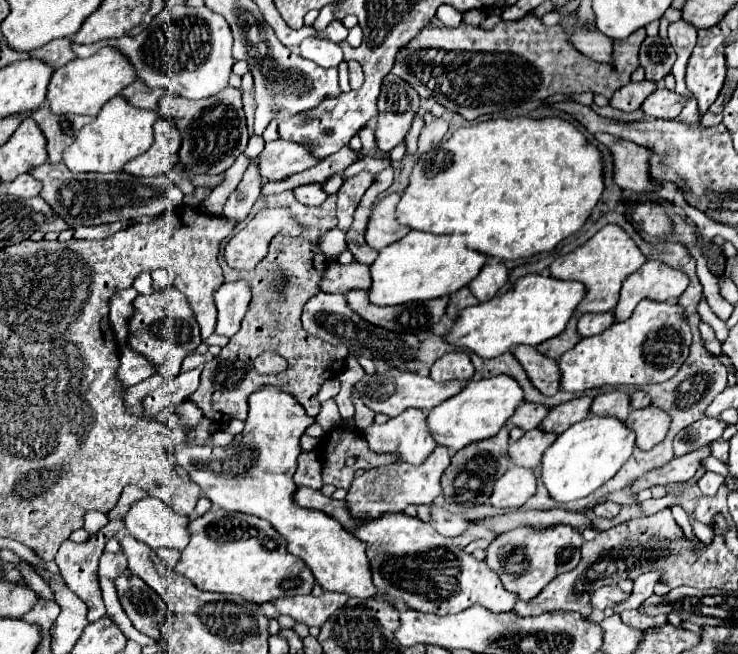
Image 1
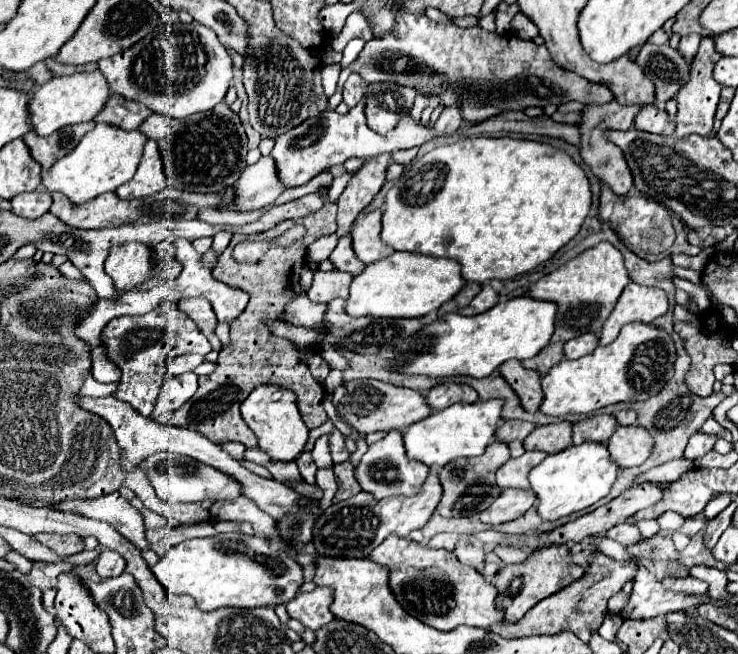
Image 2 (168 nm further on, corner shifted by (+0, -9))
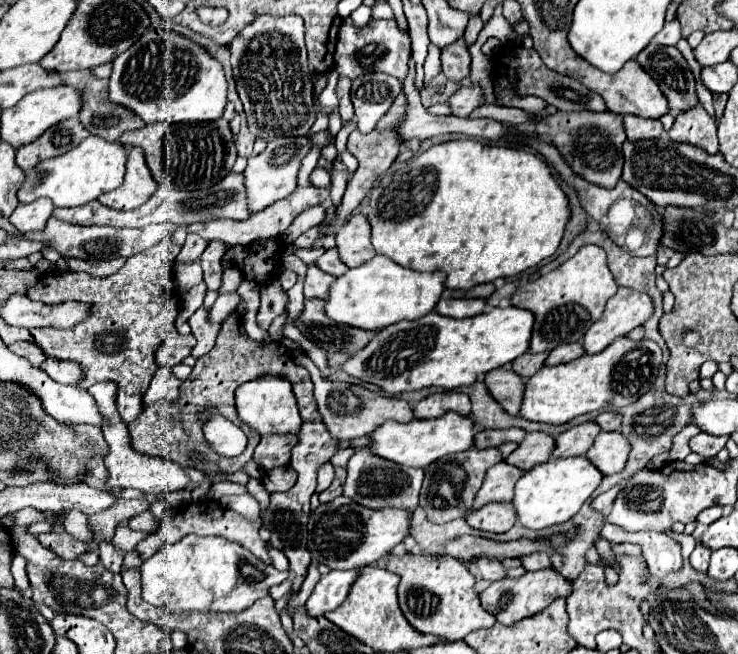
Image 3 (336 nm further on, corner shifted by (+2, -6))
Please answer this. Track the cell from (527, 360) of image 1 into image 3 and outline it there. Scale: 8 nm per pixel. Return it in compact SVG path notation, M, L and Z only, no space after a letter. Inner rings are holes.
M505 366L501 370L491 370L485 376L485 386L507 414L519 414L523 398L523 380L517 378L517 374L513 374Z

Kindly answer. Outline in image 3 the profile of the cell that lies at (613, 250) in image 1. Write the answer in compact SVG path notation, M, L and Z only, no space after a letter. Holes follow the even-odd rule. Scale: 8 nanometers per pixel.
M583 246L573 258L563 262L549 274L543 274L535 282L519 286L511 296L511 306L533 312L535 324L529 340L529 352L547 352L561 344L581 342L585 330L597 322L605 310L607 300L617 292L617 284L609 274L605 252L599 246Z

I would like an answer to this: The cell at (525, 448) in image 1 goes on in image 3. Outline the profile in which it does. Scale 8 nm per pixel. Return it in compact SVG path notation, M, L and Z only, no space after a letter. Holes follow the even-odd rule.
M505 462L489 468L487 476L485 476L485 482L475 496L475 502L473 502L471 510L479 510L481 506L491 504L491 502L511 502L513 486L515 486L515 482L519 480L521 474L523 472L519 468L513 468Z

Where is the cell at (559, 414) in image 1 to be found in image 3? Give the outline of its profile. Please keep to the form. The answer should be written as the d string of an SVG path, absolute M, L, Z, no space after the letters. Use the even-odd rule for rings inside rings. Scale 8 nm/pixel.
M529 432L519 444L519 448L505 458L505 462L527 472L537 464L545 464L551 456L553 446L555 446L555 440L551 436L543 432Z

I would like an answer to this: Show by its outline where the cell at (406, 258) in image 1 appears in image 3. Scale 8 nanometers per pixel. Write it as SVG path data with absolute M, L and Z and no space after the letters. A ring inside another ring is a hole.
M375 256L359 268L347 270L339 276L325 298L325 314L345 326L361 330L381 330L401 320L417 320L431 312L443 294L445 274L429 272L417 274L415 270L405 270L385 256Z

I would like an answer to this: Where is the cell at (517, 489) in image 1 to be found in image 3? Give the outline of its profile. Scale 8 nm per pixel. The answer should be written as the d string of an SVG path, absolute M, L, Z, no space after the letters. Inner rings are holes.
M489 504L483 506L481 510L471 512L471 516L467 518L467 524L483 530L483 532L491 532L491 534L503 534L507 532L513 524L515 524L515 514L513 514L513 504Z

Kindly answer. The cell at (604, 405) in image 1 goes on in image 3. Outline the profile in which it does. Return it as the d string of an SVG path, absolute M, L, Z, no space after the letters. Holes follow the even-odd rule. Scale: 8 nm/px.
M585 422L585 424L569 428L567 432L555 438L555 450L551 452L551 458L583 456L599 432L601 430L597 430L595 422Z

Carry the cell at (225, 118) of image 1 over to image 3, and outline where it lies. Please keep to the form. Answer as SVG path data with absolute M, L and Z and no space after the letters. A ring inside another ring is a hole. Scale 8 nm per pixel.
M219 118L217 122L195 124L147 124L141 130L125 132L119 138L119 144L141 148L155 182L169 182L177 190L209 188L225 178L237 160L231 128L223 118Z

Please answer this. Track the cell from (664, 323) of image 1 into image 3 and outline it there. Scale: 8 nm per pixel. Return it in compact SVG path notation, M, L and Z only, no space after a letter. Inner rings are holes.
M617 338L595 356L581 356L559 366L543 366L535 376L525 380L525 396L519 416L531 422L565 424L575 416L593 410L627 406L653 388L661 356L661 348L653 340L633 342L629 338Z

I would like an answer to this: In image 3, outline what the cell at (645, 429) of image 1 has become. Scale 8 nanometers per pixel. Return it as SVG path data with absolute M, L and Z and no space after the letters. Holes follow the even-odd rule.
M601 432L597 434L593 446L587 450L585 458L597 466L603 476L621 472L629 454L629 442L621 438L619 432Z

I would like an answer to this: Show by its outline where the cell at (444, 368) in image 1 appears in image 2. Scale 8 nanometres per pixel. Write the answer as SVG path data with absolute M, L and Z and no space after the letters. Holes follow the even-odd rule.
M445 381L441 385L431 387L431 391L427 393L427 403L433 409L445 409L453 403L475 403L477 401L477 391L471 385L465 383L455 383L455 381Z

